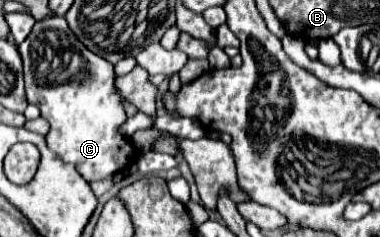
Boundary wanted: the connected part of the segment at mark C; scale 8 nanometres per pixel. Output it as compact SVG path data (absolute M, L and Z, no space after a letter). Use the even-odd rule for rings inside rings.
M52 16L36 22L28 38L18 44L18 50L24 60L28 102L36 104L50 124L46 136L50 150L74 164L86 182L104 180L136 162L134 144L118 134L126 112L114 90L114 66L90 52L68 28L66 18ZM66 54L70 54L68 60Z

